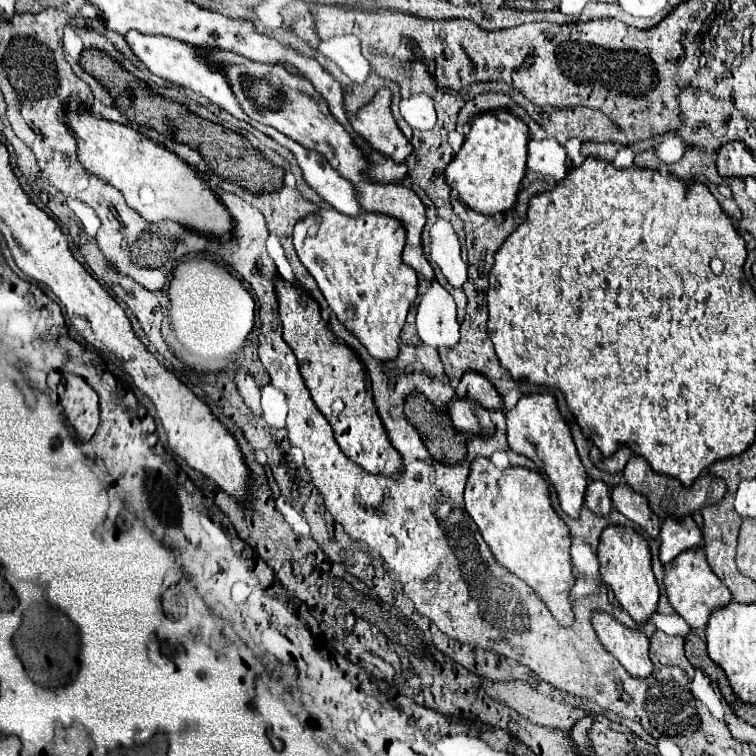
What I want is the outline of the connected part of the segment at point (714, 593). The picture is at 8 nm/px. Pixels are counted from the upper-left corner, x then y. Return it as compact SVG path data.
M703 549L685 551L683 555L679 555L679 559L675 559L675 563L669 565L669 569L665 573L665 587L667 587L667 597L669 597L671 607L701 637L705 637L705 627L707 627L707 621L709 621L711 613L717 607L721 609L721 607L725 607L725 605L729 605L733 601L733 595L727 589L727 585L711 571L711 567L709 567L709 563L705 559L705 551Z

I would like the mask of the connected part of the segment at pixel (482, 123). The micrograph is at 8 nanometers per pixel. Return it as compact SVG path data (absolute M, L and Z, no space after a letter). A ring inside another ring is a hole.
M499 109L487 111L473 119L471 131L465 137L461 151L445 169L445 179L451 189L457 191L459 201L481 213L495 215L511 209L517 199L521 179L525 175L525 157L527 157L529 129L513 113Z

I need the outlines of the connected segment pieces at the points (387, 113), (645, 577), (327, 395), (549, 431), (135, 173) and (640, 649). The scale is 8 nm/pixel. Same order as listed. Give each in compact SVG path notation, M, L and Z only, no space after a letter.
M381 89L369 105L359 109L351 125L355 133L359 133L375 151L393 159L395 163L405 163L413 147L395 125L389 103L391 103L391 91Z
M621 525L607 527L601 535L597 557L603 567L603 581L613 589L621 607L633 617L637 625L647 623L651 615L657 611L659 603L659 585L651 569L651 553L647 541L631 527L621 527Z
M279 279L275 291L279 295L283 339L297 357L301 377L311 391L317 409L331 423L341 451L367 473L385 477L389 475L397 479L405 471L405 465L399 451L391 445L387 431L383 429L381 417L377 415L367 371L361 359L351 347L345 345L345 341L329 331L329 325L321 319L317 301L311 299L309 293L283 279Z
M549 393L541 395L527 395L517 401L517 405L507 411L507 441L511 451L529 457L531 461L543 461L541 471L545 471L547 479L555 487L559 495L561 509L577 519L581 513L581 507L585 503L585 491L587 491L587 473L585 467L577 455L571 431L567 423L561 419L555 397Z
M69 109L67 111L69 117L69 127L75 133L77 139L77 147L79 147L79 161L81 165L91 173L97 175L101 181L109 183L111 187L119 189L127 201L127 205L131 209L135 209L143 219L151 221L151 223L159 223L159 221L175 221L183 227L189 227L193 231L217 237L217 239L229 239L233 235L235 229L235 221L231 217L231 213L227 211L227 207L219 201L219 197L205 185L203 177L199 177L199 171L189 165L187 161L183 161L181 157L177 157L177 153L167 151L165 147L157 145L153 139L143 137L139 131L121 125L121 123L113 123L113 121L105 121L95 117L89 109Z
M593 613L593 629L603 647L637 679L647 679L653 673L649 659L649 639L643 631L633 631L615 621L607 613Z

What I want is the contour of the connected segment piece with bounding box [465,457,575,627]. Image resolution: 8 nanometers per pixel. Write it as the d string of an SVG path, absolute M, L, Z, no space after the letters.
M485 457L475 459L465 487L465 509L477 523L497 563L523 579L563 627L571 627L575 621L569 601L569 591L575 585L569 553L571 533L551 505L545 479L525 467L497 469Z

